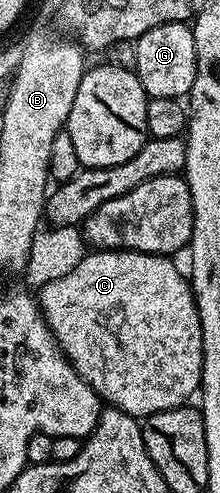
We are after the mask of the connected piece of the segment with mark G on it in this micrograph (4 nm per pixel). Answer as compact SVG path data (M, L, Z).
M187 23L154 26L154 30L146 30L146 34L137 38L134 48L136 48L134 71L149 98L175 100L187 97L196 77L194 34Z

